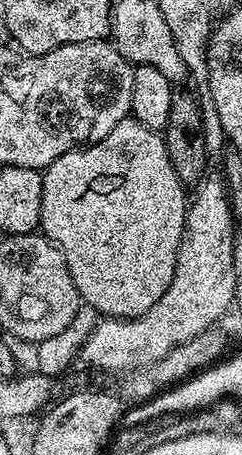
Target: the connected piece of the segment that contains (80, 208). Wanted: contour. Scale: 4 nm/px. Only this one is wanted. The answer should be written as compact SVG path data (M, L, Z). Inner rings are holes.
M128 116L121 120L121 124L117 124L117 128L113 128L113 132L109 132L109 136L105 136L105 140L92 142L89 146L81 146L77 150L70 150L57 156L57 160L53 160L53 164L49 164L46 170L42 171L42 176L39 230L43 237L55 243L59 251L65 256L67 267L73 276L73 284L77 288L80 299L86 305L88 302L96 310L96 315L108 318L136 318L149 312L149 308L153 308L153 304L157 304L157 300L161 300L161 296L165 296L165 288L169 288L169 284L173 280L173 272L177 264L177 252L181 244L183 225L187 219L187 207L189 205L188 191L183 191L186 190L185 183L177 176L177 172L169 160L169 152L167 145L163 143L162 133L145 128L145 124L141 124L135 118Z

